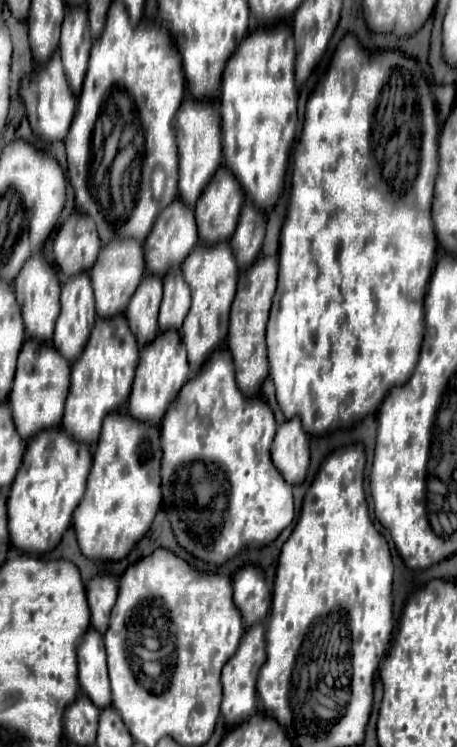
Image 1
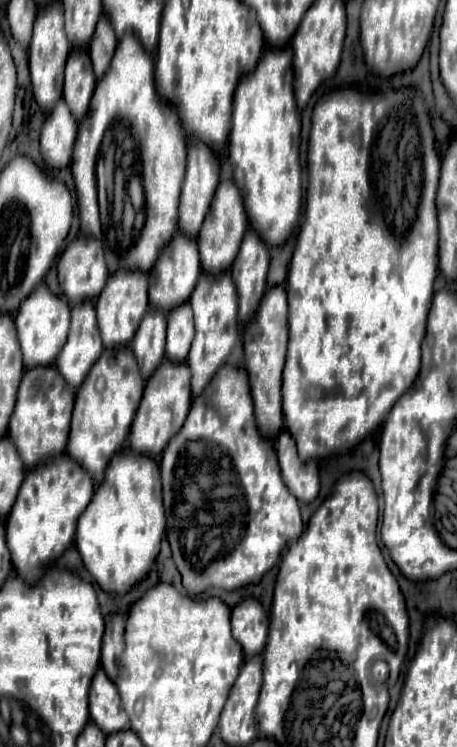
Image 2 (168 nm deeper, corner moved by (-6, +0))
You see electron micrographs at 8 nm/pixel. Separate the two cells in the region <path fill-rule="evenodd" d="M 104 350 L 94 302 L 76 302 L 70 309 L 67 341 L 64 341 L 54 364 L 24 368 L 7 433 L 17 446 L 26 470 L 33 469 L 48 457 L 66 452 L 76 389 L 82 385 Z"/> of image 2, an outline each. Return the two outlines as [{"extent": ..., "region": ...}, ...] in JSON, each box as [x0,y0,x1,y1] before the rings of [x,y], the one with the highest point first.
[{"extent":[54,300,104,390],"region":[[[87,300],[71,305],[70,329],[67,341],[64,341],[63,348],[56,357],[56,361],[54,361],[54,365],[61,372],[67,384],[71,385],[74,390],[78,389],[90,372],[91,367],[97,362],[99,356],[104,353],[104,350],[98,322],[96,321],[94,302]]]},{"extent":[8,364,76,470],"region":[[[54,364],[26,366],[8,422],[8,435],[14,441],[26,470],[48,457],[66,452],[76,390],[67,384]]]}]

